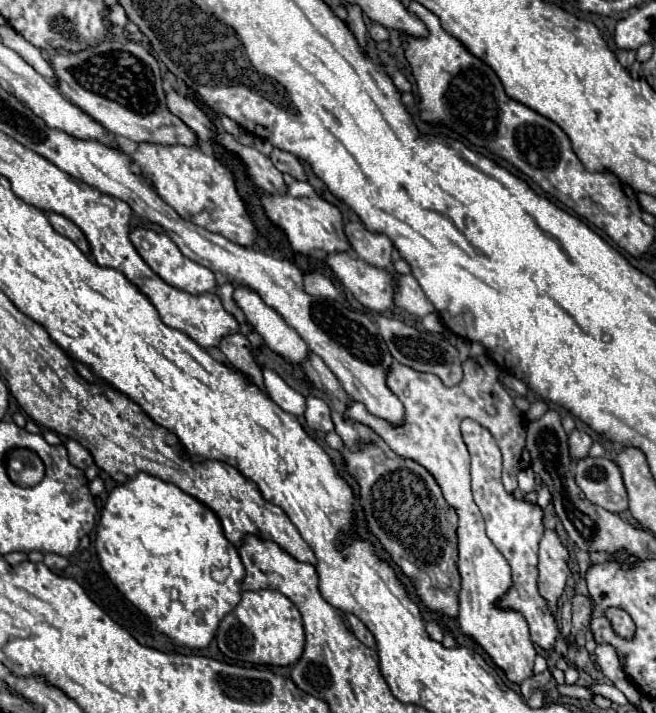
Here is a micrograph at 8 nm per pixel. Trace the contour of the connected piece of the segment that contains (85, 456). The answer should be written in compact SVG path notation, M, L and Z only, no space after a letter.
M69 438L65 442L65 448L69 452L69 462L81 470L87 470L89 466L93 466L93 456L89 454L89 450L85 446L81 446L77 440Z

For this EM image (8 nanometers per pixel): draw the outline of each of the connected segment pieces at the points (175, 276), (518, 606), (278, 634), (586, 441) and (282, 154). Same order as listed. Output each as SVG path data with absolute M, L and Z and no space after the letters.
M137 228L137 230L131 232L131 242L133 242L133 246L137 248L137 252L141 254L141 258L149 264L149 268L151 268L155 274L159 274L169 286L175 286L175 288L185 290L185 292L189 292L189 294L205 294L205 292L217 294L221 302L223 302L225 310L231 312L231 314L237 318L237 322L241 324L241 334L247 334L247 332L249 332L247 322L245 322L245 314L243 314L243 310L237 306L237 302L233 300L235 284L221 284L221 286L217 286L215 274L213 274L209 268L205 268L205 266L201 266L201 264L197 264L197 262L185 258L185 256L181 254L181 250L175 246L175 242L173 242L167 234L157 234L157 232L153 232L153 230Z
M465 418L461 422L461 436L467 444L467 450L471 454L471 488L473 488L473 500L479 506L485 524L487 524L487 536L495 544L495 548L505 556L505 560L511 566L511 588L495 602L497 608L503 610L515 610L523 614L523 618L529 624L531 640L543 648L551 650L555 646L555 638L559 634L555 616L551 614L547 600L537 590L537 546L545 532L545 512L537 504L531 504L527 500L515 498L509 494L501 484L501 452L493 438L493 434L477 424L471 418Z
M275 590L243 592L237 608L229 612L219 624L217 646L227 658L235 662L275 664L275 666L295 664L305 646L301 614L297 606L281 592Z
M573 430L569 434L569 454L571 454L571 458L575 458L575 460L585 458L589 448L591 448L589 434L585 434L583 430Z
M273 148L273 152L269 154L269 160L273 162L273 166L279 170L279 172L287 172L287 174L291 174L291 176L297 176L297 180L305 180L305 172L303 172L303 166L301 166L301 162L293 156L293 154L289 154L289 152L285 152L285 150L279 150L279 148Z

